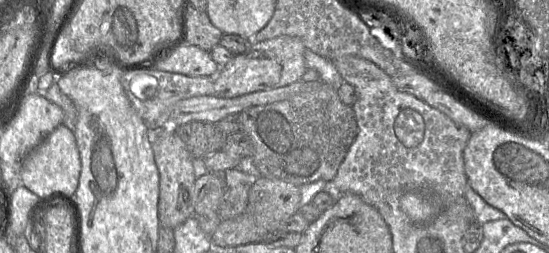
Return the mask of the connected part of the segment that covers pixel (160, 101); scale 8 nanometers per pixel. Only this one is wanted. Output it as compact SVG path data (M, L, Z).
M159 70L123 73L121 83L132 106L150 131L173 128L169 125L169 117L172 107L180 100L199 96L214 96L213 78L190 77Z

